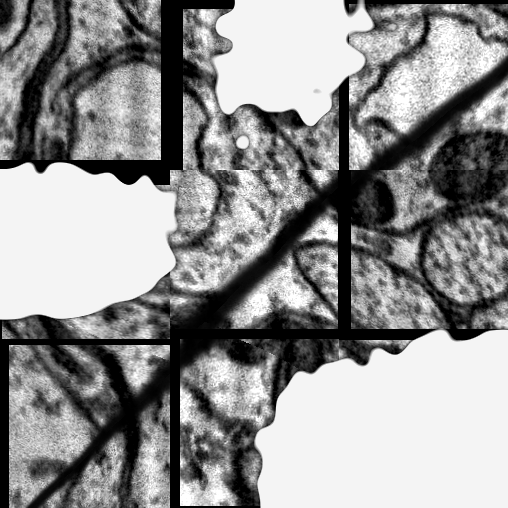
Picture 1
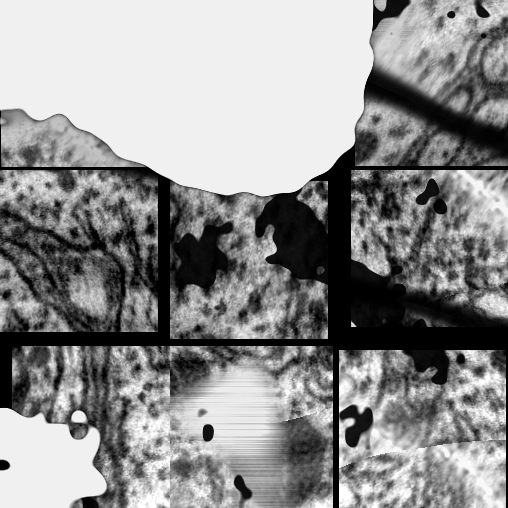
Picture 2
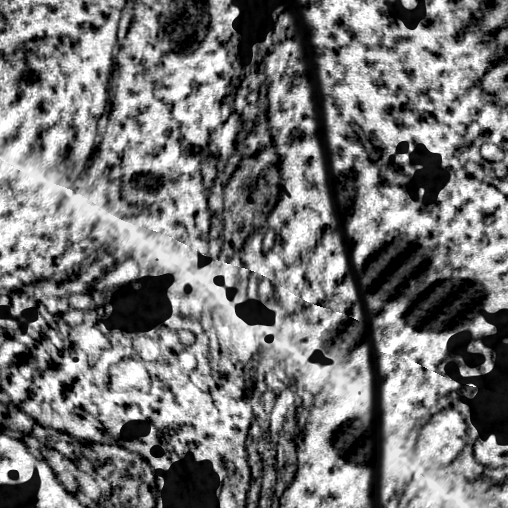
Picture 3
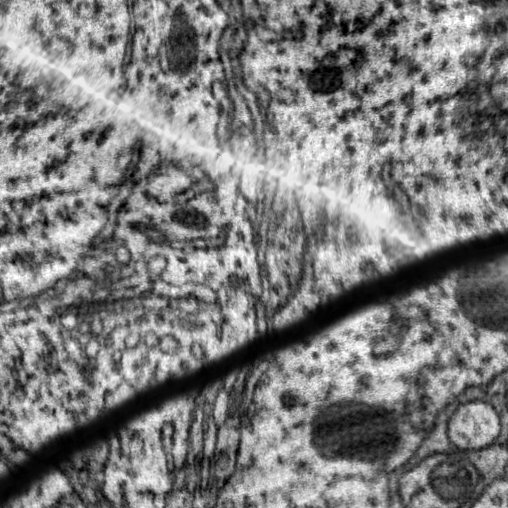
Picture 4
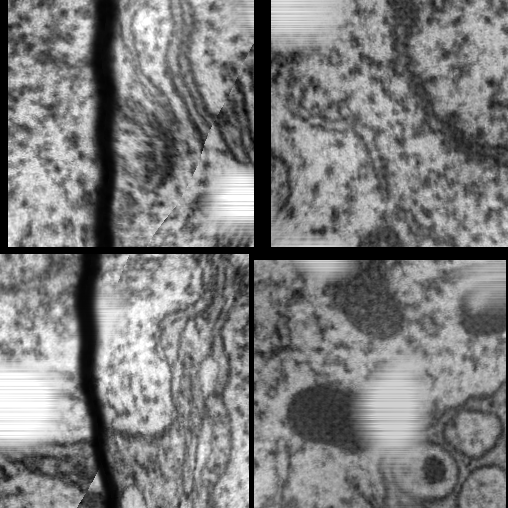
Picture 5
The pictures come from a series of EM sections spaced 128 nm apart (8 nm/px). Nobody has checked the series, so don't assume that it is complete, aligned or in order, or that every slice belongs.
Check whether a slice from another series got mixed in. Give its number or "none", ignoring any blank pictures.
1

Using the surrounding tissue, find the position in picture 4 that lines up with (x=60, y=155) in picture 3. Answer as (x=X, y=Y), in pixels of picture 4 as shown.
(x=92, y=190)

